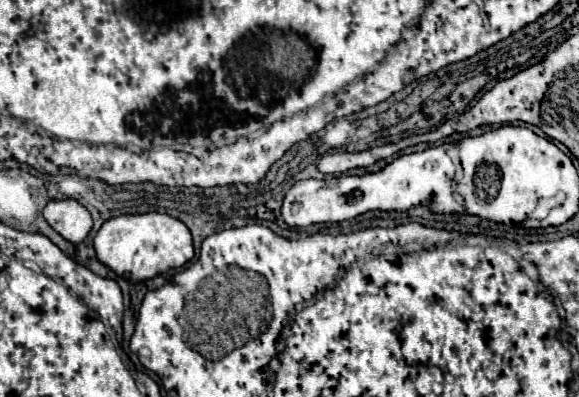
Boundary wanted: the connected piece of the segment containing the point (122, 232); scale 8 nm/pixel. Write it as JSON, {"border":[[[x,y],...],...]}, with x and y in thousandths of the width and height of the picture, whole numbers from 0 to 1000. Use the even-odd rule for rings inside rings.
{"border":[[[238,539],[238,544],[204,544],[176,564],[162,599],[166,645],[183,665],[200,695],[225,710],[252,710],[294,675],[314,675],[335,650],[328,579],[304,549],[290,539]]]}

